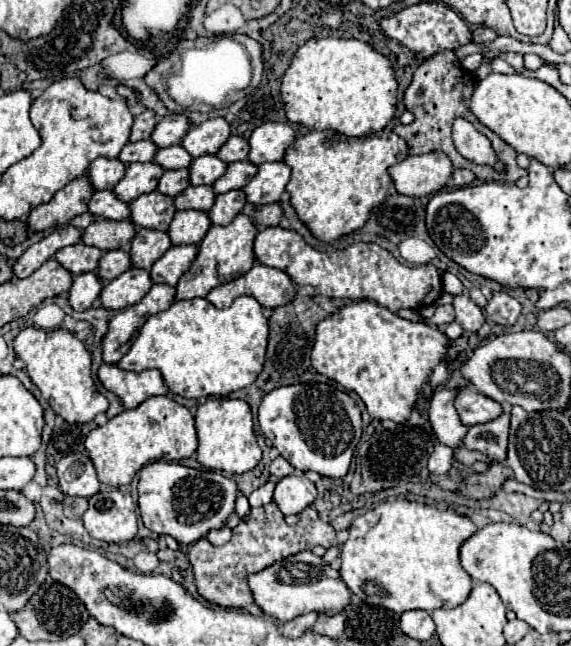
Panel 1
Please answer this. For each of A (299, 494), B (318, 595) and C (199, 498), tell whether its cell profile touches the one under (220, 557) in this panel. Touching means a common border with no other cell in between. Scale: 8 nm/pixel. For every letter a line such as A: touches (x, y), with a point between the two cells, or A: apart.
A: touches (278, 508)
B: touches (267, 567)
C: touches (196, 541)

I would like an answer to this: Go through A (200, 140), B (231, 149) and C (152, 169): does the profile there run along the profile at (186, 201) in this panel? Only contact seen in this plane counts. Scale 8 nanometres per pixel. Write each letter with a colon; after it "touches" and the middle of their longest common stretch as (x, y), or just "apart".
A: apart
B: apart
C: apart

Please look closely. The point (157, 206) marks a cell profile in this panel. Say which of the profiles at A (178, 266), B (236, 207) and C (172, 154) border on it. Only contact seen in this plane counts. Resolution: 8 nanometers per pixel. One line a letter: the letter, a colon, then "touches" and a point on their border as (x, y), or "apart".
A: apart
B: apart
C: apart

